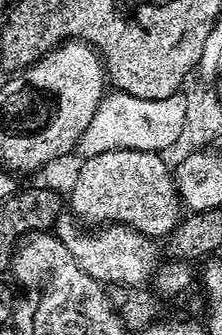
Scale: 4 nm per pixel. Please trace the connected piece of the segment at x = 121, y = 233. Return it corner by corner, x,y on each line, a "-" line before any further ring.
70,210
59,213
57,221
59,224
53,224
51,229
55,238
61,240
65,248
73,254
77,266
102,285
144,285
159,266
161,257
159,258
158,243
129,226
108,225
102,227
99,236
93,238
82,234
82,225

